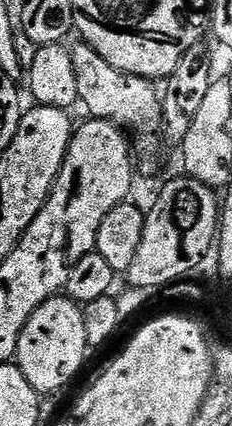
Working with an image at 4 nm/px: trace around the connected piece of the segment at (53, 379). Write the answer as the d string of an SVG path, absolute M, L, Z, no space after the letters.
M65 296L52 297L46 303L40 304L24 324L24 332L20 332L18 341L18 352L16 355L16 365L28 376L28 384L38 390L39 395L54 394L57 390L62 390L78 373L82 370L82 365L86 362L86 337L84 336L84 316L82 306L73 302L71 298Z

